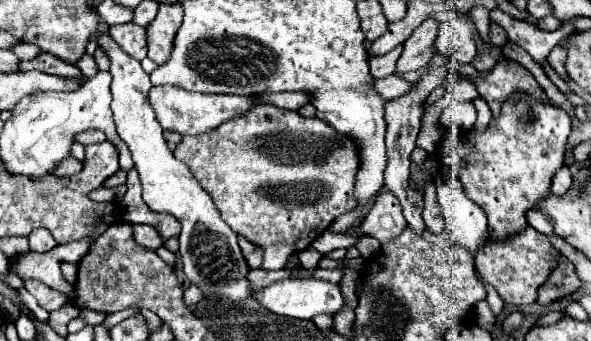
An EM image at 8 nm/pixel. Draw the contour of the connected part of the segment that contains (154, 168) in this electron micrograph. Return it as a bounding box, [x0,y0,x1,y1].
[98,30,250,298]

